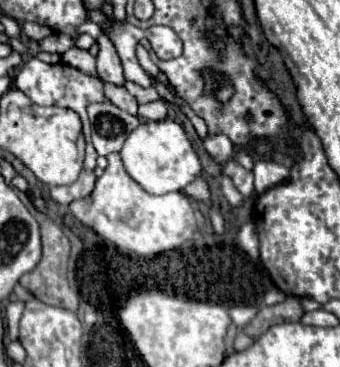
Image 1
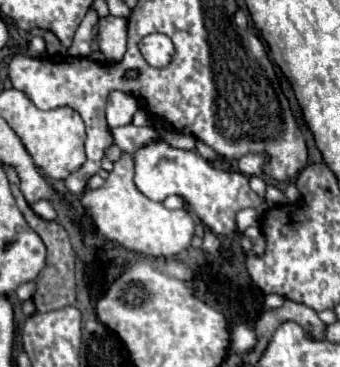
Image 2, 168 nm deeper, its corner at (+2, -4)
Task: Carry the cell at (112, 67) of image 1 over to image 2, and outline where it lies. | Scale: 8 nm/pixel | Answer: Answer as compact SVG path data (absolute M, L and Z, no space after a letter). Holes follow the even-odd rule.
M114 90L108 96L108 108L106 108L106 118L108 118L108 126L124 126L130 124L132 114L138 110L138 102L132 94L122 92L122 90Z

